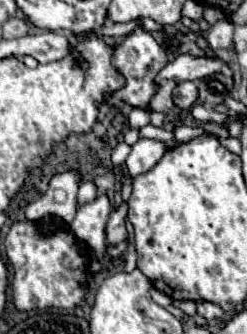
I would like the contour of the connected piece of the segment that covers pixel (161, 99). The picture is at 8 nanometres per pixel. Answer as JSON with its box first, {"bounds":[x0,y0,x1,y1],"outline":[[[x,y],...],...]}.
{"bounds":[148,55,224,113],"outline":[[[176,55],[158,75],[156,75],[156,95],[150,101],[148,111],[166,113],[174,107],[172,91],[182,81],[196,81],[204,79],[212,73],[222,71],[224,63],[220,59],[206,59],[206,57],[192,57],[192,55]]]}

